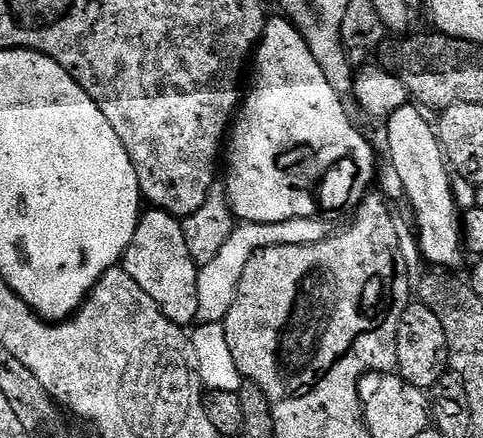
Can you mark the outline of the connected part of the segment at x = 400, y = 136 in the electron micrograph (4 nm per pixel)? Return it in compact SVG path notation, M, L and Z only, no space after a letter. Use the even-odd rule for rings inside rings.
M409 104L398 108L398 112L386 119L388 154L392 157L390 168L398 176L403 193L408 193L408 202L416 213L414 229L420 239L423 261L433 262L436 268L452 268L448 266L456 266L460 262L462 218L459 213L456 215L453 179L444 149L440 146L437 127L433 123L431 126L424 117L425 111L419 105Z

